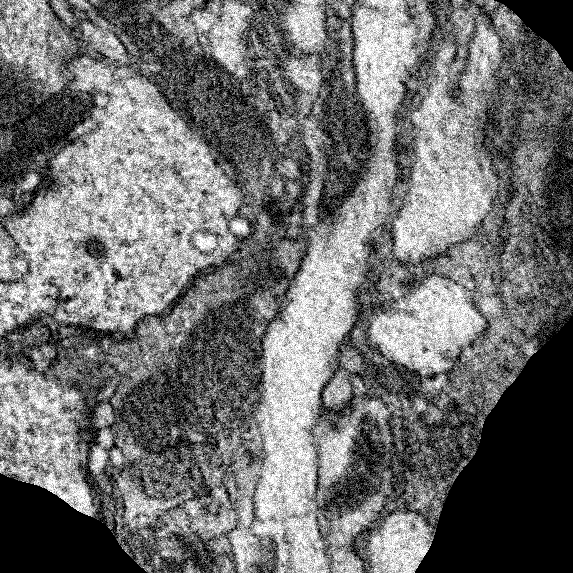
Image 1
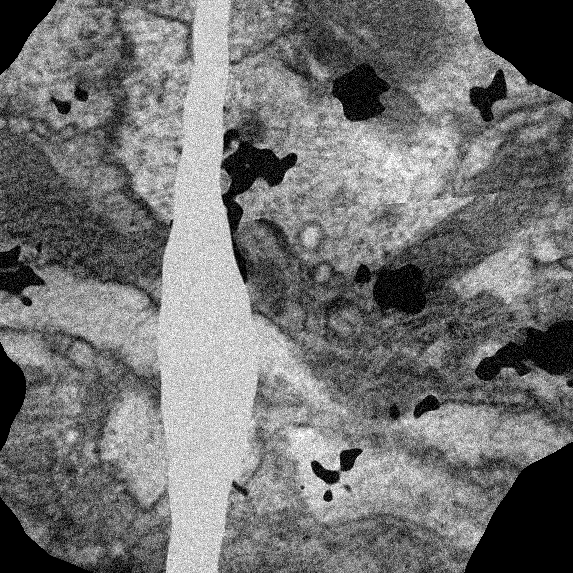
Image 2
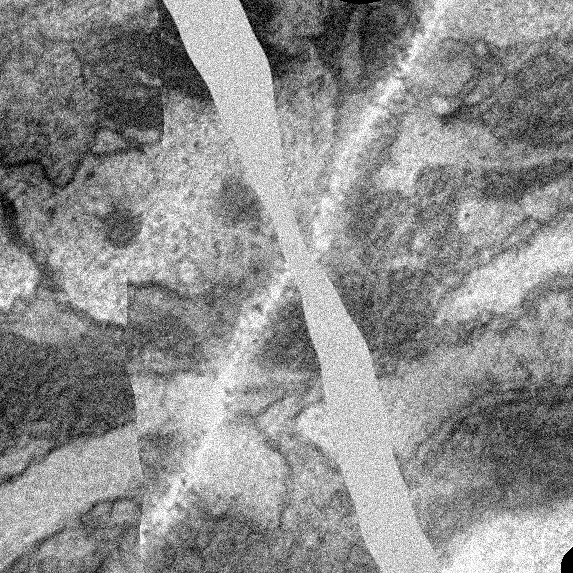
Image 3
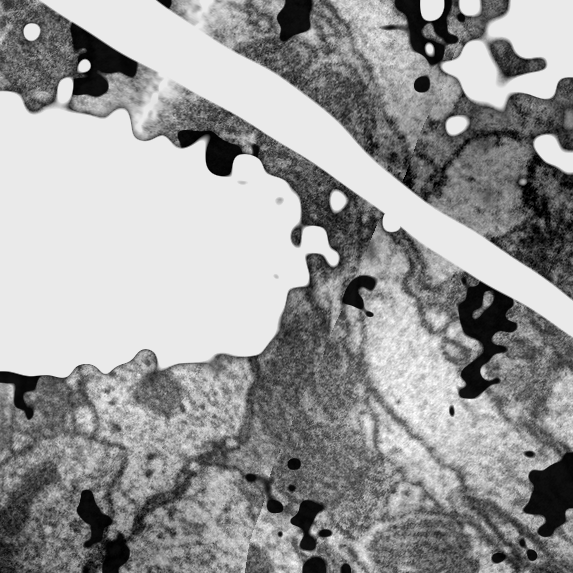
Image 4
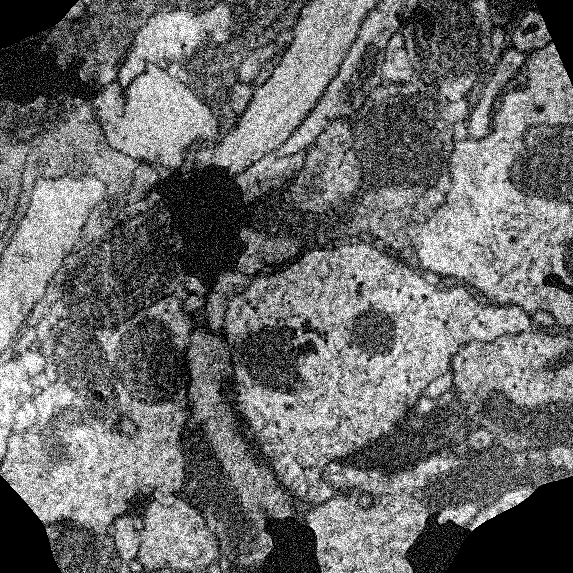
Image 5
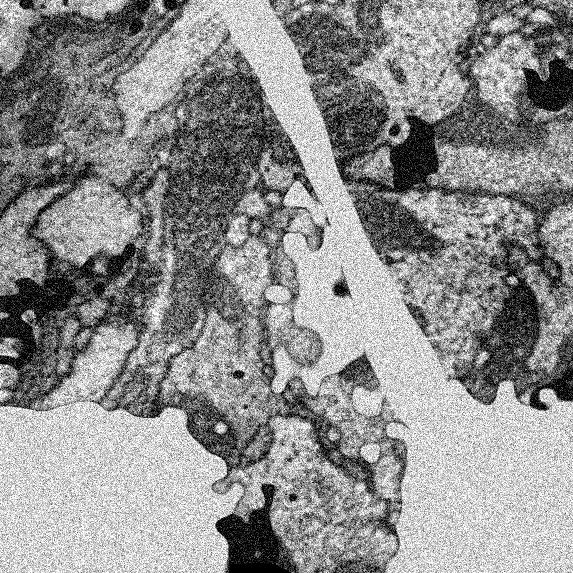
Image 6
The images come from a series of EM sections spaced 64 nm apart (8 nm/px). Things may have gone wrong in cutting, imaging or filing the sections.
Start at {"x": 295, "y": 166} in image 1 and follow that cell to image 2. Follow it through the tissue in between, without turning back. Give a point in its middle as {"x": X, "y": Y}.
{"x": 345, "y": 322}

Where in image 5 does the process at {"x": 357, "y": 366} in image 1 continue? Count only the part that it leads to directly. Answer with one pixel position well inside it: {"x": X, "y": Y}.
{"x": 242, "y": 93}

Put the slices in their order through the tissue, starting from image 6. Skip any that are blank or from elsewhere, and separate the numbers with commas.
6, 5, 4, 3, 2, 1

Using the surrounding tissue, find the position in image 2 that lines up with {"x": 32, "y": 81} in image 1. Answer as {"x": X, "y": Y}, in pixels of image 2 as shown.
{"x": 432, "y": 84}

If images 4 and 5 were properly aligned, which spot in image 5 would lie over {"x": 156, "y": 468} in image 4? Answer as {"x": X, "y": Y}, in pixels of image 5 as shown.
{"x": 444, "y": 307}

